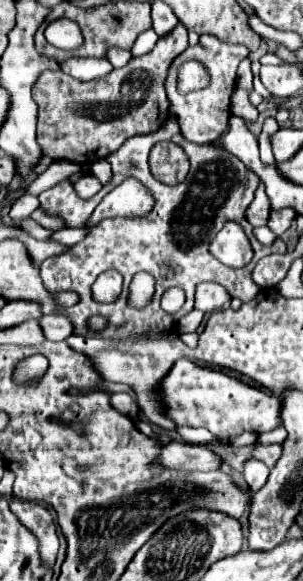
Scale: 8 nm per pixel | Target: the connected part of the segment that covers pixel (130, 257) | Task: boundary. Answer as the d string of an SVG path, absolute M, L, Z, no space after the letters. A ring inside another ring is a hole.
M169 118L157 130L157 134L129 138L129 142L125 142L125 146L121 146L121 150L117 150L117 154L109 154L109 158L105 158L105 160L111 162L113 180L93 198L89 198L89 200L79 198L75 194L73 184L69 184L69 182L59 182L39 194L41 208L57 210L57 214L61 214L65 218L65 222L69 222L71 228L75 228L75 226L83 228L87 218L93 214L95 206L103 200L103 196L127 178L137 178L155 198L155 206L147 216L143 216L143 218L105 218L97 226L89 228L89 234L83 242L71 246L61 256L47 258L41 264L41 278L43 278L43 284L49 288L49 292L55 294L61 290L73 290L81 296L81 302L77 306L73 306L71 310L59 312L59 314L65 314L75 324L75 334L99 336L99 338L141 338L143 332L171 330L183 314L193 310L195 286L205 280L213 280L213 282L221 284L231 297L239 298L241 302L249 302L257 296L259 286L251 280L251 272L253 272L257 260L267 254L275 254L275 252L285 254L287 250L285 250L283 240L277 240L277 242L273 242L273 246L267 246L267 248L263 244L259 244L253 234L253 226L245 218L245 210L251 204L251 200L255 198L255 190L259 186L259 178L257 178L257 174L253 174L253 170L249 170L237 156L229 154L221 146L215 146L211 142L195 144L195 142L185 140L179 132L179 124L175 118ZM159 140L171 140L187 152L187 156L191 160L191 170L189 170L185 182L181 182L177 186L165 186L151 174L149 152L151 152L153 144ZM229 220L235 220L245 228L245 234L249 236L251 246L253 246L253 260L239 270L223 266L209 252L211 240ZM107 270L117 270L123 276L123 292L119 294L119 298L115 302L99 304L93 300L91 286L97 280L97 276ZM135 272L149 272L155 278L155 294L153 294L151 302L141 310L131 308L127 304L129 284L131 284ZM173 286L181 288L185 292L187 300L179 312L167 314L161 308L161 296L167 288L173 288ZM95 314L107 318L107 326L101 332L91 332L87 326L89 318Z

